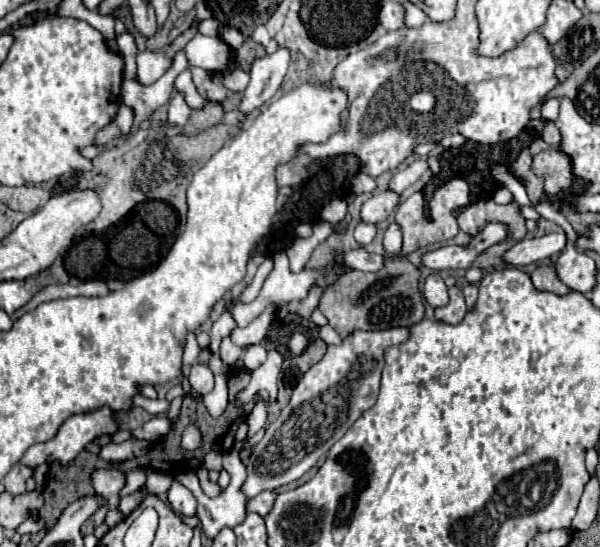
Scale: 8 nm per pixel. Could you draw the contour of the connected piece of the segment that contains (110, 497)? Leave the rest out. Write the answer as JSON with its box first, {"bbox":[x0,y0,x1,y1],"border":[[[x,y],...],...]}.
{"bbox":[93,469,125,529],"border":[[[99,469],[93,473],[93,487],[99,497],[103,497],[109,505],[105,525],[111,529],[115,527],[123,515],[119,511],[119,499],[121,499],[121,489],[125,487],[125,473],[115,471],[115,469]]]}

